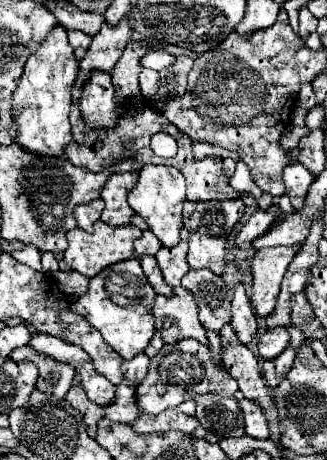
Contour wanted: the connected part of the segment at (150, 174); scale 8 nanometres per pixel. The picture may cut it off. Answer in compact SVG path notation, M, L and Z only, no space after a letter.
M147 164L147 168L139 172L139 182L129 192L129 206L149 224L149 230L167 248L177 246L181 240L179 232L183 228L183 220L181 220L183 202L185 202L185 180L183 180L183 174L171 166Z

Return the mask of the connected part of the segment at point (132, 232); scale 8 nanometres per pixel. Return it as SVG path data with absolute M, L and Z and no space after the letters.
M95 222L95 232L89 234L81 228L75 228L71 232L67 232L67 242L69 242L69 248L65 250L65 262L79 274L87 276L87 278L93 278L97 276L103 268L115 264L115 262L121 262L121 260L129 260L133 258L133 242L139 238L141 230L135 228L133 224L129 226L109 226L105 222Z

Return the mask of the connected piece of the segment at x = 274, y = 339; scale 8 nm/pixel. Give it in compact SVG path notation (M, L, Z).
M277 328L277 330L265 330L259 336L259 354L265 360L271 360L277 348L277 356L289 346L289 332L287 328Z

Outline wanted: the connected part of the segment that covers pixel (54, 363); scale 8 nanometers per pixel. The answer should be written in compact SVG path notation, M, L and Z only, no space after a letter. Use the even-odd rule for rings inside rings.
M23 346L19 350L15 350L9 358L13 360L31 360L33 364L37 364L39 368L39 384L37 388L45 394L53 394L57 398L63 398L67 394L67 390L71 388L73 382L73 366L59 362L51 356L45 356L29 346Z

